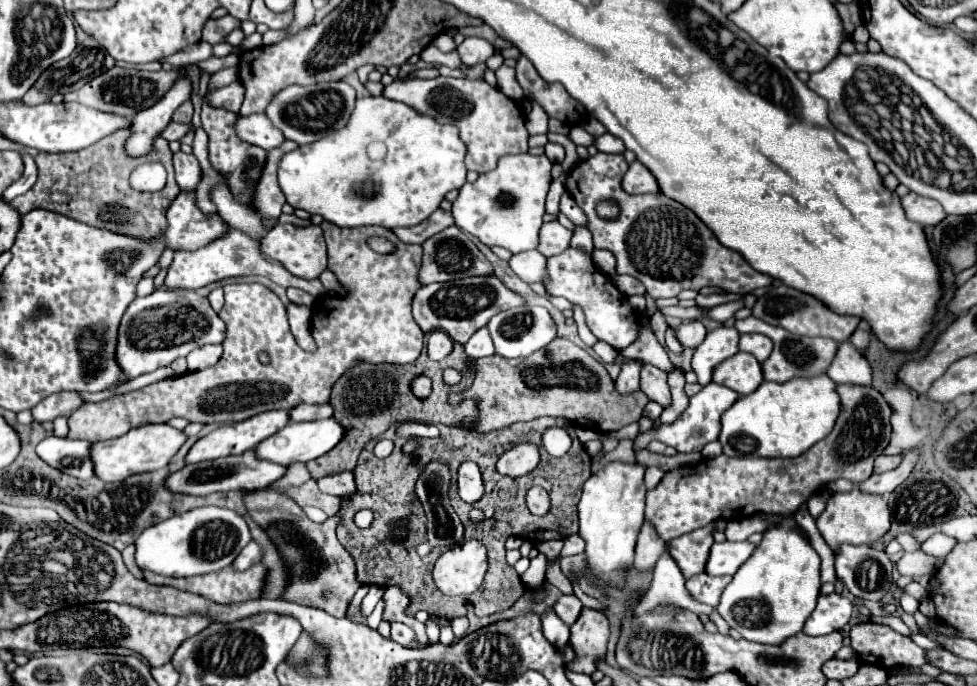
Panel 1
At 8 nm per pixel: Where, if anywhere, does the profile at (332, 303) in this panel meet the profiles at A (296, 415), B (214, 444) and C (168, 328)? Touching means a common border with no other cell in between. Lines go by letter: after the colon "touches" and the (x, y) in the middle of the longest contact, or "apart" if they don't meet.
A: touches (308, 403)
B: touches (265, 412)
C: touches (225, 326)

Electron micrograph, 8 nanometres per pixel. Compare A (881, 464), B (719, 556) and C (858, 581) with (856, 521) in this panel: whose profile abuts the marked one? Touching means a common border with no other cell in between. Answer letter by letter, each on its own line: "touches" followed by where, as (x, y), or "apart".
A: apart
B: apart
C: touches (853, 545)

